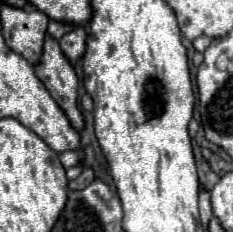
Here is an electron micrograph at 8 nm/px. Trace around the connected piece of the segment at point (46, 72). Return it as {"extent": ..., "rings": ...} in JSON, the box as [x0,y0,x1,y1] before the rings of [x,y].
{"extent":[34,37,84,131],"rings":[[[46,37],[44,55],[34,71],[42,79],[54,101],[64,109],[70,125],[76,131],[82,131],[84,117],[78,109],[78,77],[70,61],[62,55],[58,41],[54,41],[52,37]]]}

